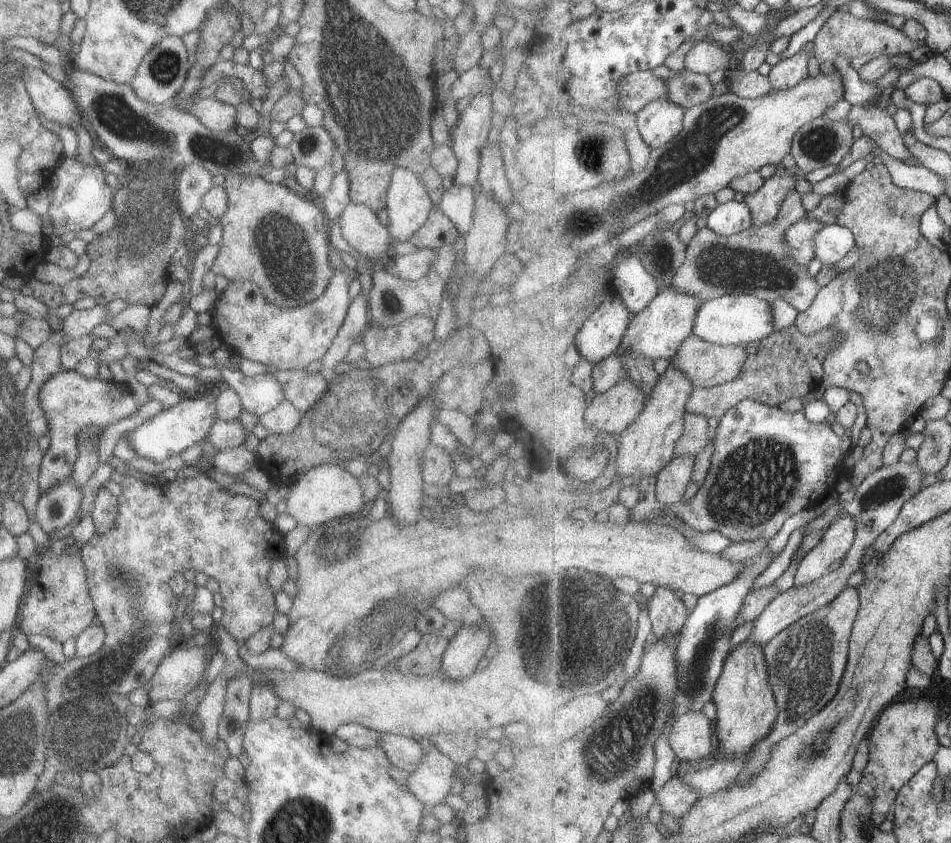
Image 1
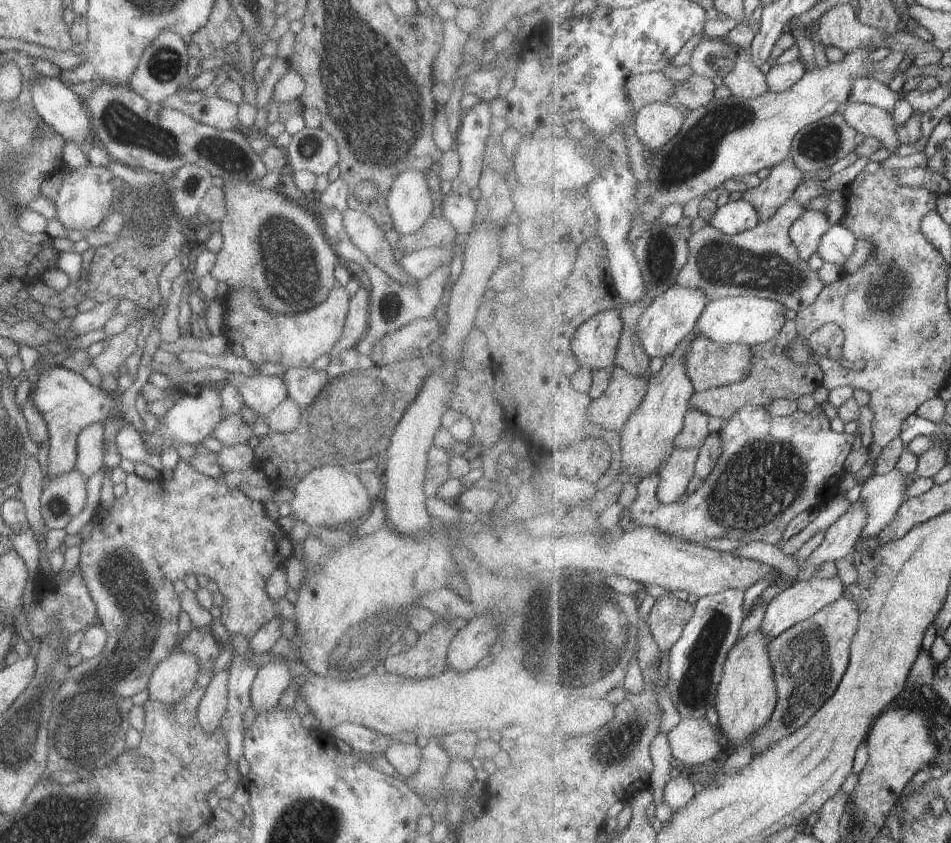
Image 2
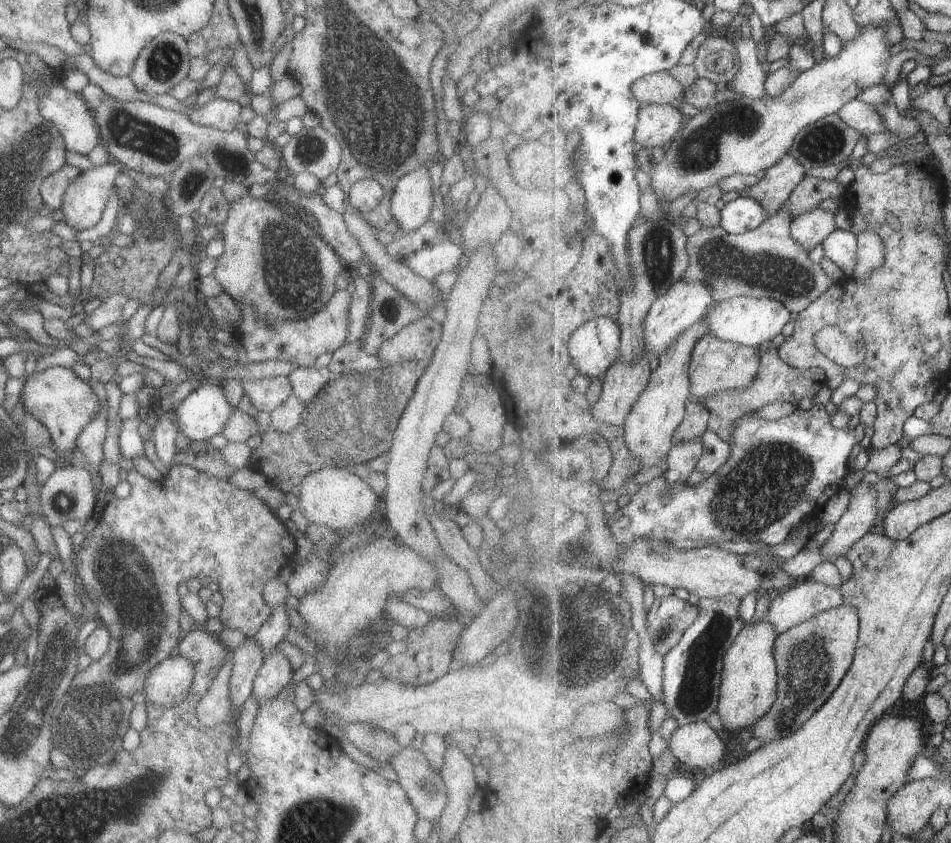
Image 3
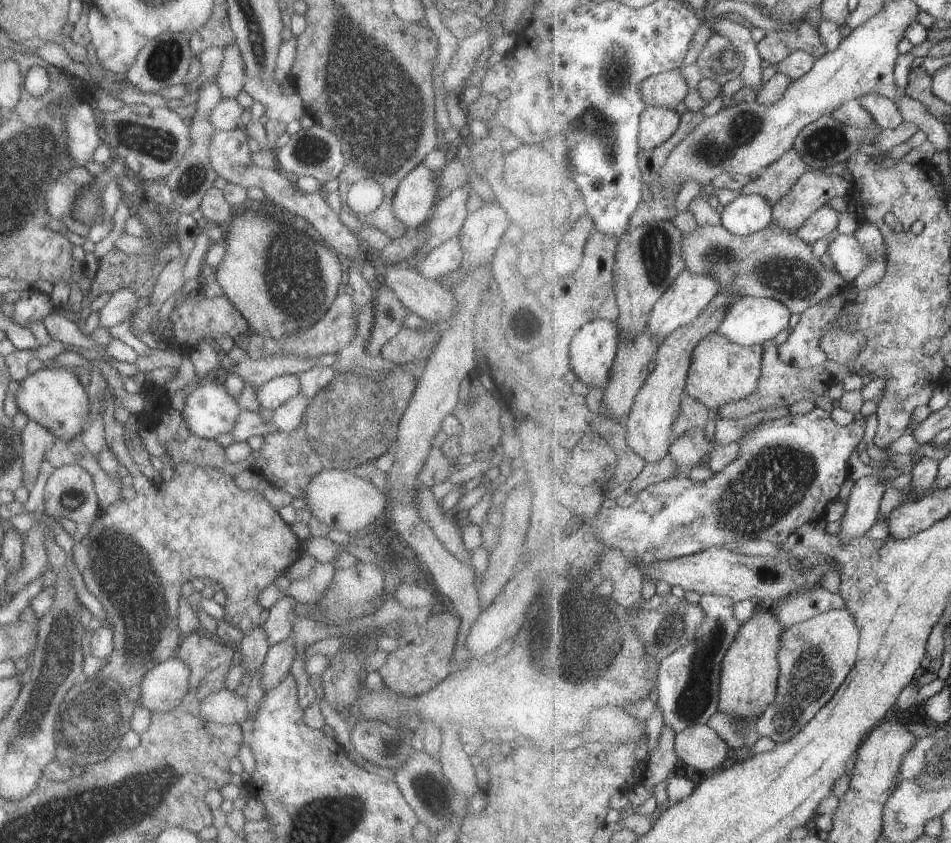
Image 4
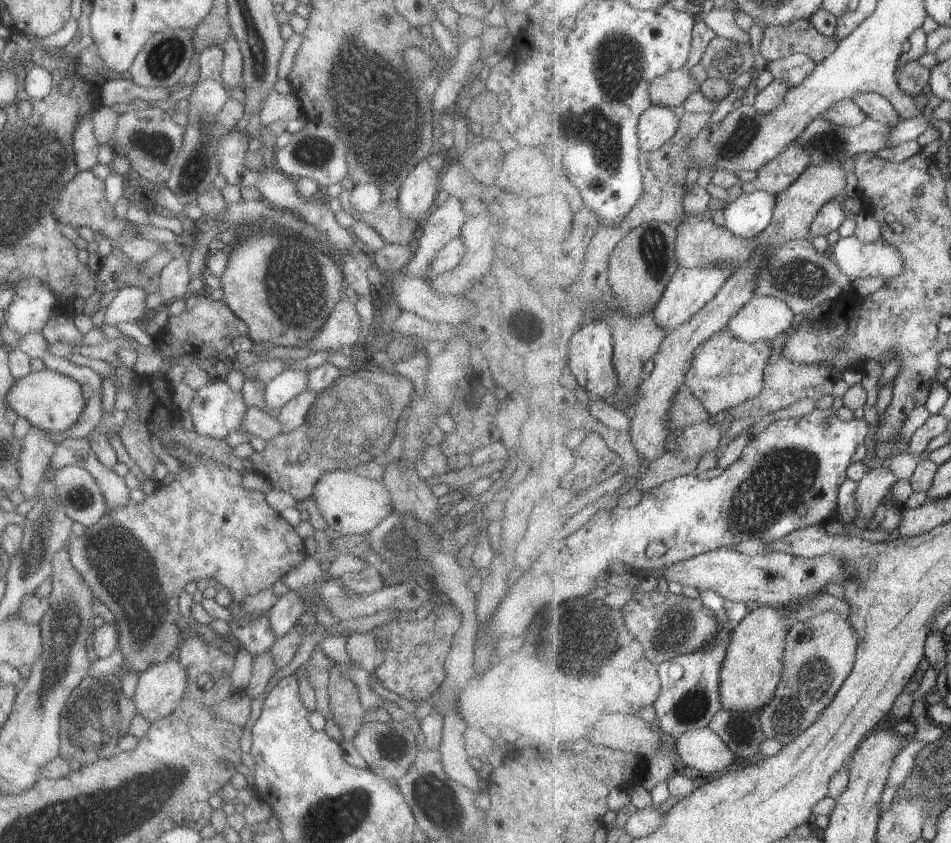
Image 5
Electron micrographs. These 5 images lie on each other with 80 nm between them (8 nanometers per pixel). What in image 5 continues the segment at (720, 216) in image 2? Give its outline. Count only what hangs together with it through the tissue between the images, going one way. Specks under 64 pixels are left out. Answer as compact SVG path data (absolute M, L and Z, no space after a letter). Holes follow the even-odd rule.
M772 192L743 194L727 204L725 226L737 236L755 240L774 221L776 202L777 197Z

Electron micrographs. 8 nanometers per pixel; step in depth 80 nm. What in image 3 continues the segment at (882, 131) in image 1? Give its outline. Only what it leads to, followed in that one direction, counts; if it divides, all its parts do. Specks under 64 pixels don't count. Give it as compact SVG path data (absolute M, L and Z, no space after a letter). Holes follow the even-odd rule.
M858 98L848 102L837 114L843 122L862 132L867 138L888 129L882 114L880 115L873 105Z

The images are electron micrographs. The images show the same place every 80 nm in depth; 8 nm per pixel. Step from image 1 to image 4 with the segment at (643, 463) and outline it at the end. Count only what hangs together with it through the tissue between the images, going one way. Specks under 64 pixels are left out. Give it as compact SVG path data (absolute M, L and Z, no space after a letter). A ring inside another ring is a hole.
M719 291L719 294L710 302L710 305L693 321L673 334L670 334L661 344L657 365L652 370L649 378L639 390L630 414L624 421L628 429L628 443L631 448L644 458L647 463L663 460L670 454L671 442L669 432L673 431L675 420L679 416L683 395L686 393L687 377L694 358L694 350L698 344L717 333L726 320L730 306L741 300L743 296L733 291Z

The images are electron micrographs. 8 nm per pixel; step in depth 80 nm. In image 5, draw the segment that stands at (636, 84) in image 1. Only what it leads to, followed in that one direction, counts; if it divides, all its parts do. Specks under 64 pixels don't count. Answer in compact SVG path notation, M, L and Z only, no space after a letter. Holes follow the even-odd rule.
M685 66L658 76L651 85L650 97L653 105L674 109L681 106L697 90L701 90L701 85L696 78L691 76L689 68Z

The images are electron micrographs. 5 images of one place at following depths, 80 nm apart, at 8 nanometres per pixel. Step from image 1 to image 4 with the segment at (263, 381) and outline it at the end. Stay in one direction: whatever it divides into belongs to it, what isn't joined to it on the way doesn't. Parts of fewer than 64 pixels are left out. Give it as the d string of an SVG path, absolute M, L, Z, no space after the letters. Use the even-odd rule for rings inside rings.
M296 373L276 376L255 388L260 406L269 410L275 410L288 398L300 392L300 384Z

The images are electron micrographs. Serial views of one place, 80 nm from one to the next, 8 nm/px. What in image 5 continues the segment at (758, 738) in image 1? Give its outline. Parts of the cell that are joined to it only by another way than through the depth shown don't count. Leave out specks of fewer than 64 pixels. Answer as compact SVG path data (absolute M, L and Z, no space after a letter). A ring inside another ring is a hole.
M755 605L733 630L720 676L723 709L759 713L774 701L785 674L784 657L791 623L785 609Z

